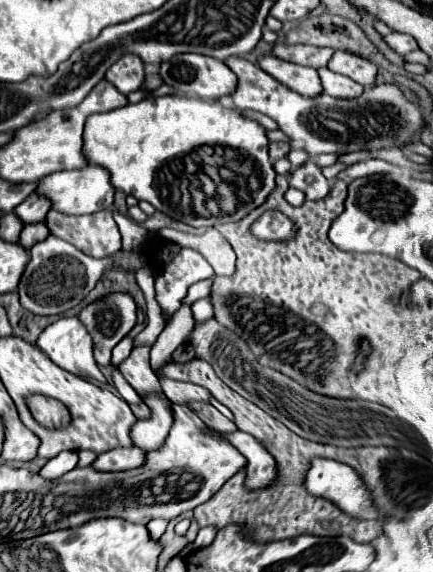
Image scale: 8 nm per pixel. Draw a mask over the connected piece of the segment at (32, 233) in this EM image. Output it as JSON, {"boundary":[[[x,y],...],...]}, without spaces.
{"boundary":[[[45,223],[25,225],[23,231],[21,231],[21,235],[19,235],[19,241],[17,241],[17,243],[21,243],[23,249],[29,249],[29,247],[33,247],[35,243],[43,241],[47,235],[49,235],[49,231],[45,229]]]}

